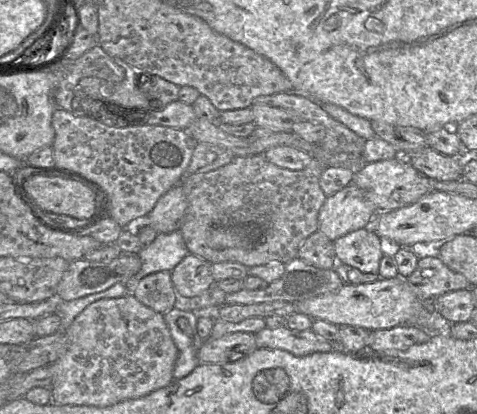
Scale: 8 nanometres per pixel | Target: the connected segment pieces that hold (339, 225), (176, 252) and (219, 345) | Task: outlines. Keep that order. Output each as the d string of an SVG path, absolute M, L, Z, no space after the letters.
M352 182L326 198L318 214L318 231L331 241L369 227L376 211L362 190Z
M180 229L157 234L155 240L138 253L141 268L125 283L128 294L147 275L171 271L188 253Z
M235 332L218 339L204 340L198 351L199 364L234 362L256 349L255 334Z

